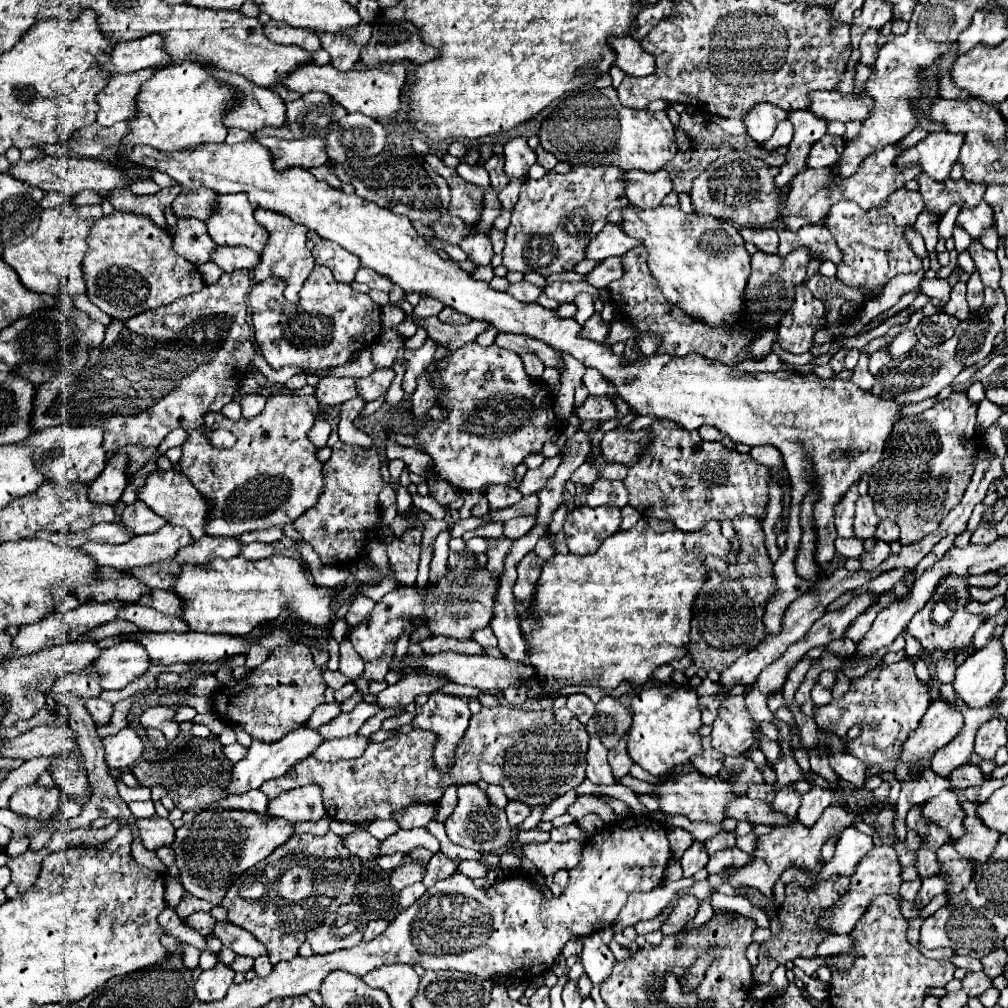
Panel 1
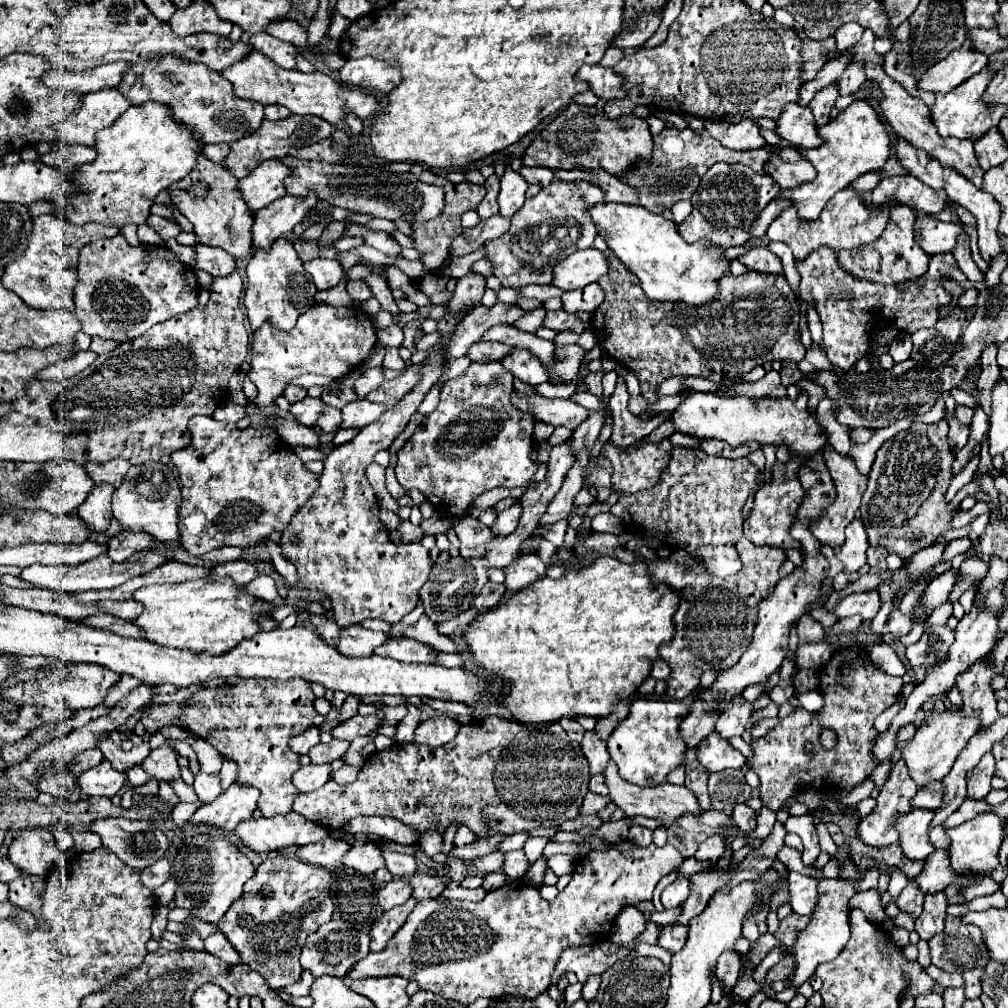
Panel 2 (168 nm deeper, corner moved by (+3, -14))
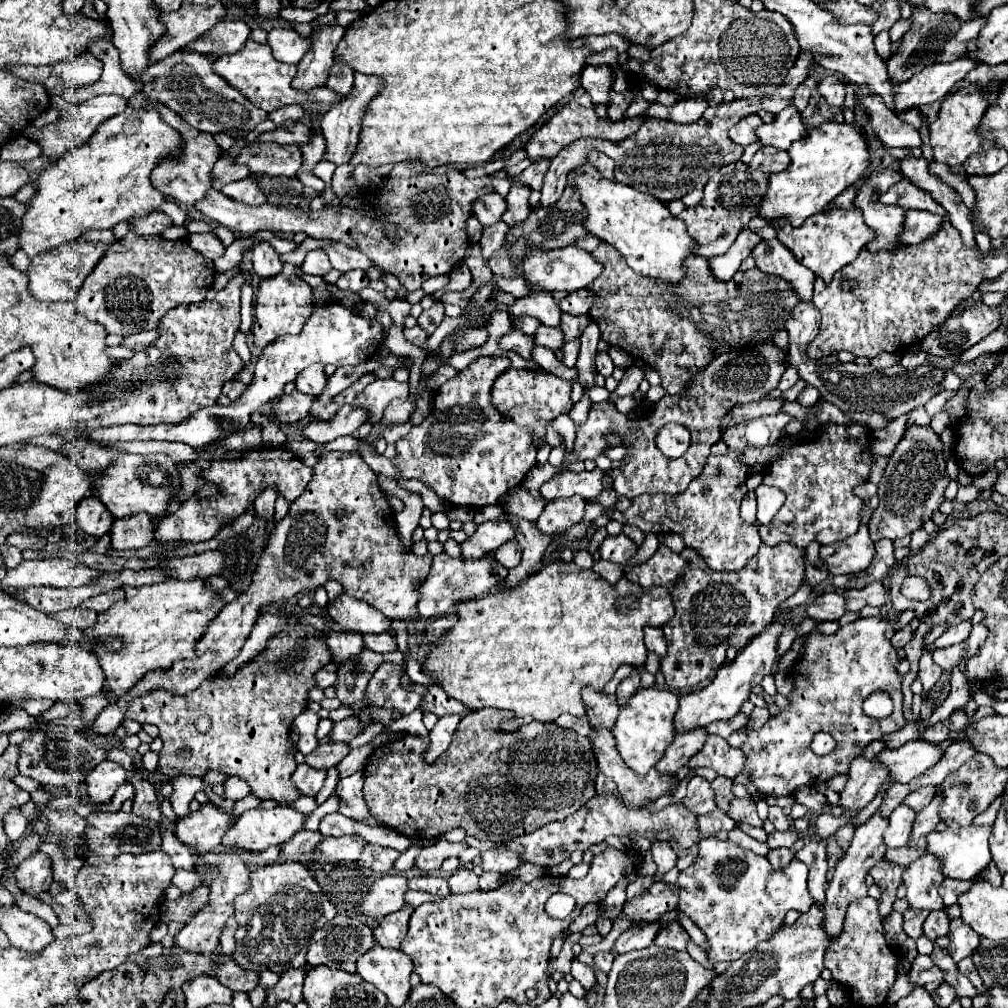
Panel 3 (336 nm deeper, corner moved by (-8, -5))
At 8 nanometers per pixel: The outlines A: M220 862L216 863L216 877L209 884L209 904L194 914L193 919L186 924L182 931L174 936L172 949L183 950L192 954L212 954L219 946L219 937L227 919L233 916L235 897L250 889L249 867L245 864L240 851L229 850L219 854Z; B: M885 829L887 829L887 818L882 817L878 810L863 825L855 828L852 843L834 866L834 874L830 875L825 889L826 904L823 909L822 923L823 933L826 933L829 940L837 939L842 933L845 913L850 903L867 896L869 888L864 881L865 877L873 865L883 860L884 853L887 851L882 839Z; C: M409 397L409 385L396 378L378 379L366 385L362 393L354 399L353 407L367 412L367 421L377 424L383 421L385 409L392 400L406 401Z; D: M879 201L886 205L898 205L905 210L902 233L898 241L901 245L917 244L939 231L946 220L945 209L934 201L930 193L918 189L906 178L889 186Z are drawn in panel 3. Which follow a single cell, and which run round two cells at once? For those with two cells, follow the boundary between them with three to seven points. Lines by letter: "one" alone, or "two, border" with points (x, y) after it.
A: one
B: one
C: one
D: two, border (905, 210), (928, 211), (945, 217)

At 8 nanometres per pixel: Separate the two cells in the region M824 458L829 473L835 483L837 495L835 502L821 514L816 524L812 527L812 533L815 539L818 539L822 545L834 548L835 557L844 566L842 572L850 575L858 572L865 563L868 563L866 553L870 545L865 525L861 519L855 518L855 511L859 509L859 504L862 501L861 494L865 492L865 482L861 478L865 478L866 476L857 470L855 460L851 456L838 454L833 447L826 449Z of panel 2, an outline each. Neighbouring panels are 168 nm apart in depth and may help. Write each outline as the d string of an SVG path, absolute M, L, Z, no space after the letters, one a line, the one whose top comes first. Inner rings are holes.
M833 447L826 449L824 458L835 483L837 495L835 502L821 514L816 524L812 527L812 533L815 539L818 539L822 545L838 549L843 546L844 539L846 539L845 529L855 519L855 511L859 509L859 504L861 504L861 494L865 492L865 482L861 478L865 478L866 476L857 470L855 460L851 456L838 454Z
M861 519L852 520L847 529L845 529L846 539L843 546L834 549L835 557L842 562L844 572L850 575L868 563L866 558L867 549L869 549L868 536L865 531L865 525Z

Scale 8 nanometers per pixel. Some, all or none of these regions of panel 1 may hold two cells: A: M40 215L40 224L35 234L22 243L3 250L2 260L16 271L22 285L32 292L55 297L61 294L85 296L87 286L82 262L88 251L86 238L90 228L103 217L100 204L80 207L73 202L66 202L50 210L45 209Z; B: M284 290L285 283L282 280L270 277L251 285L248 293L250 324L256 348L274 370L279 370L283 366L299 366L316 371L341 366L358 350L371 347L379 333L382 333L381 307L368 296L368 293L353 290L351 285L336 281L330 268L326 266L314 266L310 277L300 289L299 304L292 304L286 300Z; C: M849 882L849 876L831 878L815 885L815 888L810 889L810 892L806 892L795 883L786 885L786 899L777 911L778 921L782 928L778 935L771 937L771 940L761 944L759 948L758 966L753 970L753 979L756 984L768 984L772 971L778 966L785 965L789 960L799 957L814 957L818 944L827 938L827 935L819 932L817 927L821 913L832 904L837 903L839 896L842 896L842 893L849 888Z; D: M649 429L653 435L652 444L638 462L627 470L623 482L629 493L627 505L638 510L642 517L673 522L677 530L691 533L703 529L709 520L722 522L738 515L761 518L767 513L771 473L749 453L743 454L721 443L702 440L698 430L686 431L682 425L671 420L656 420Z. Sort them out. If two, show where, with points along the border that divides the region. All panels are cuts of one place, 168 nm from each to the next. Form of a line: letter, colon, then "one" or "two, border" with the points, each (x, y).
A: one
B: one
C: one
D: one

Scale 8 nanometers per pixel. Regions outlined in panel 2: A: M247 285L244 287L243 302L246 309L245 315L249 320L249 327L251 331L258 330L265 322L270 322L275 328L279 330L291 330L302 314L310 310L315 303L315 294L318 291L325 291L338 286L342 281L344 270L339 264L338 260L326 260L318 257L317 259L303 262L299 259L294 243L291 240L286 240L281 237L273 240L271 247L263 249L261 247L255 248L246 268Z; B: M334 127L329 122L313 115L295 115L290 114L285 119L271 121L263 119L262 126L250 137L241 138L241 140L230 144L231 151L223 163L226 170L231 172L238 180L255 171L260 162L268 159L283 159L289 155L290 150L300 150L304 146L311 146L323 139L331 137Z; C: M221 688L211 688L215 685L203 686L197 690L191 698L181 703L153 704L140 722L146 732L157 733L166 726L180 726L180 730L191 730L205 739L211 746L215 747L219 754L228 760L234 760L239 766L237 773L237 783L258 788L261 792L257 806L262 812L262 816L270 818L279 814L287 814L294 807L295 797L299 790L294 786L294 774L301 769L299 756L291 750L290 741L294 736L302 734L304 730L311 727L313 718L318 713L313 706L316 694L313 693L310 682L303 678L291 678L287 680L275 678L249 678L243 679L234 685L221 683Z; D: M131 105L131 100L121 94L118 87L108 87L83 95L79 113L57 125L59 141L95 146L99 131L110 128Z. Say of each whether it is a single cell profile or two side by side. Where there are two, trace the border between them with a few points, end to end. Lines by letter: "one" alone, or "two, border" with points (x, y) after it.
A: two, border (304, 263), (304, 269), (318, 290)
B: one
C: one
D: one

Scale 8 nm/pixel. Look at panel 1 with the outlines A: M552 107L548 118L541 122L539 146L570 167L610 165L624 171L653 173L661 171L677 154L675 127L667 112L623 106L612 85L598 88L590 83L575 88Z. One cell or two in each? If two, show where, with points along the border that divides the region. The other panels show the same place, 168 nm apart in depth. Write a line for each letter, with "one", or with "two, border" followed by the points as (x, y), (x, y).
A: one

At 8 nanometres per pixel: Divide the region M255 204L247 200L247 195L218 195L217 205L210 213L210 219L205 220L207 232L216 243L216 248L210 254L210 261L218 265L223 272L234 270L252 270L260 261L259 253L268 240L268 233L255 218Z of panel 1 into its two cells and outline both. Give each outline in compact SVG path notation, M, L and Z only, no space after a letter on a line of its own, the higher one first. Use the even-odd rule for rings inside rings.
M218 195L217 205L210 213L210 219L205 220L207 232L219 247L248 247L256 253L262 253L268 240L268 233L255 218L255 204L247 200L247 195Z
M219 247L210 254L210 261L218 265L223 272L234 270L252 270L260 261L259 253L248 247Z

